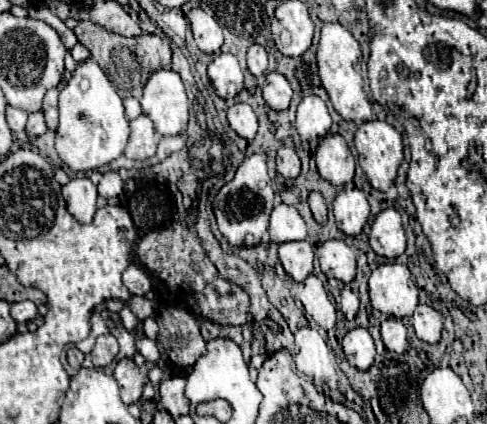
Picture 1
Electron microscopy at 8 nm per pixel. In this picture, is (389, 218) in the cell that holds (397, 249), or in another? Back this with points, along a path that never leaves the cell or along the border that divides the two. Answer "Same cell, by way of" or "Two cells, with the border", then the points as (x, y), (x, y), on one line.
Same cell, by way of (393, 234)

